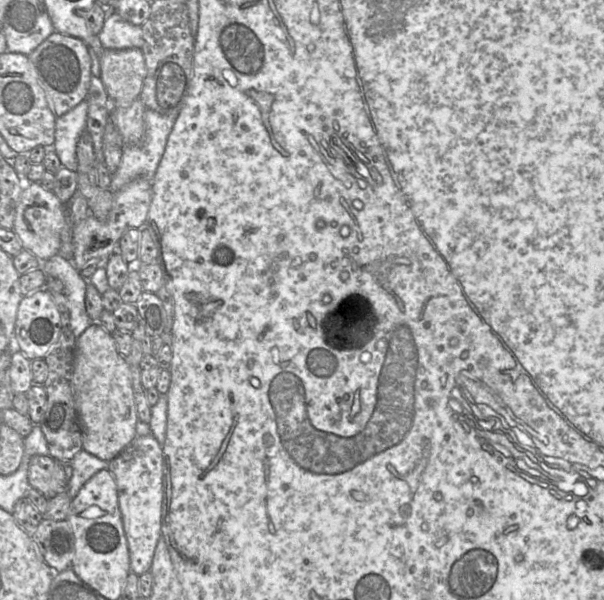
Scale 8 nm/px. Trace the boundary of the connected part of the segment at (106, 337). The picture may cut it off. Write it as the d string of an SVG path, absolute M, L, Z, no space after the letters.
M98 322L77 338L72 388L83 434L82 448L110 462L137 436L138 416L130 365L119 353L112 334Z

